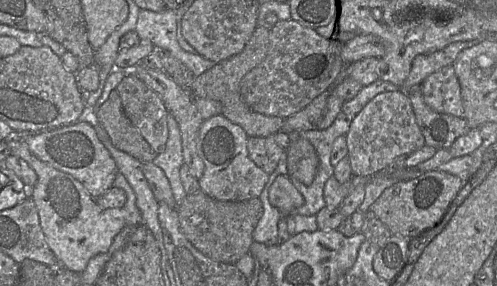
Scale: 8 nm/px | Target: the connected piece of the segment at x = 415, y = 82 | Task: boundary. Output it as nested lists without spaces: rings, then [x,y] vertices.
[[[478,40],[453,42],[439,51],[418,55],[413,60],[410,73],[399,90],[407,93],[413,87],[420,85],[432,73],[437,72],[442,67],[452,65],[462,50],[478,42]]]

